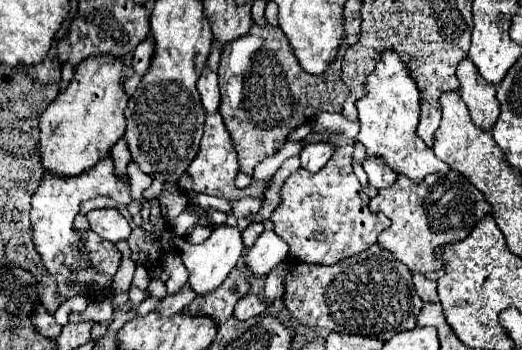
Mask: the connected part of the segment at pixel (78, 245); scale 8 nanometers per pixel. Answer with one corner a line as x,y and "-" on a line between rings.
106,158
106,162
100,162
94,166
94,170
88,170
86,174
80,174
78,178
54,178
54,174
46,174
42,184
32,196
32,212
30,212
30,222
32,222
32,242
46,266
46,270
58,280
58,294
62,296
62,302
68,300
68,296
78,296
78,288
66,286
66,280
70,274
76,274
80,278
80,284
86,282
90,292
102,292
110,286
112,278
102,276
91,268
87,251
83,241
74,230
74,216
80,212
80,204
84,200
96,198
96,196
110,196
116,198
118,204
130,204
130,186
126,182
120,182
114,176
114,166
112,158

